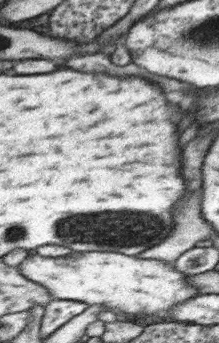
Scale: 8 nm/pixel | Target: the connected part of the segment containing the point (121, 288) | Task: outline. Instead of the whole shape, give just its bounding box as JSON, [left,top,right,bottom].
[18,251,197,316]

